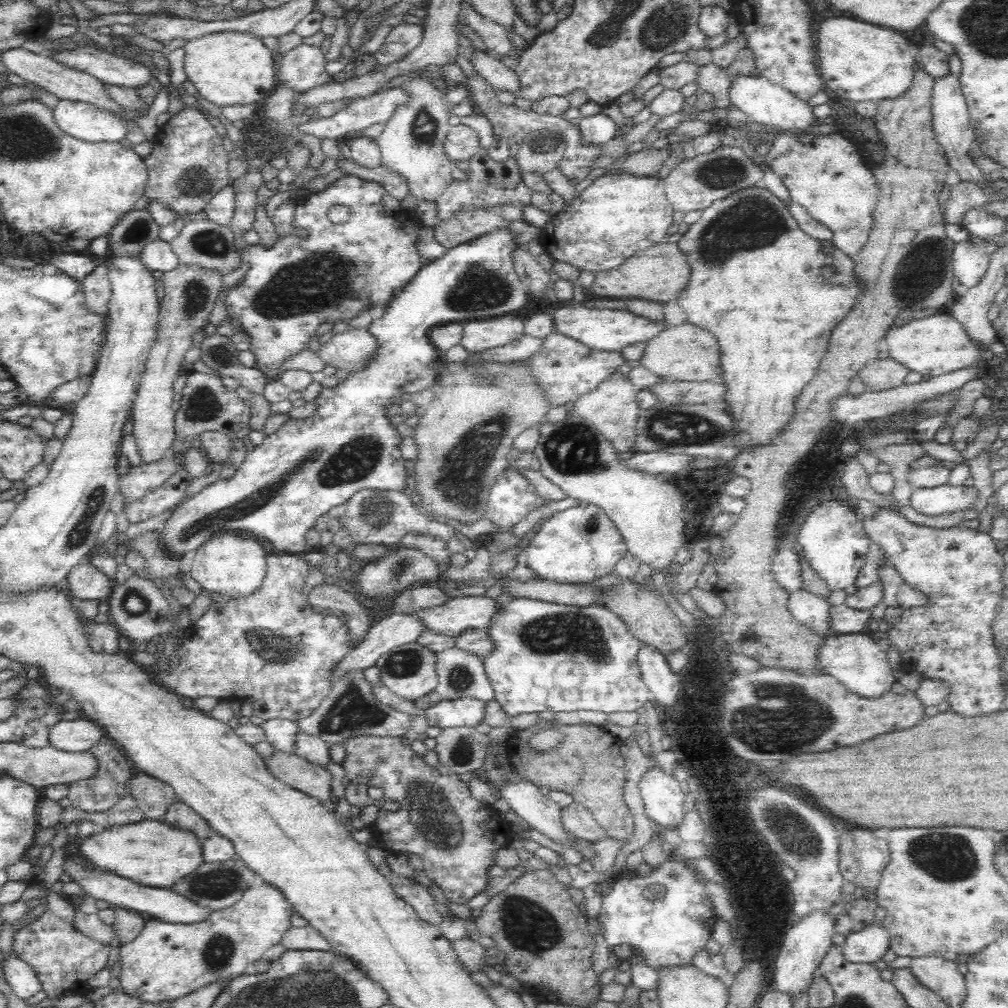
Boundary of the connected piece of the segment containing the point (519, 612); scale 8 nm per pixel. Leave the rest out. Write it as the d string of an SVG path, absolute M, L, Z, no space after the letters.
M515 598L503 609L500 609L497 615L494 615L493 623L487 630L487 633L493 639L495 647L487 657L483 658L486 675L488 675L488 679L494 688L495 702L498 702L511 718L519 714L545 711L559 713L586 710L605 712L609 716L616 712L628 712L632 714L638 713L644 704L653 699L653 694L650 693L650 690L648 690L646 684L643 682L638 664L638 653L642 646L641 642L630 634L625 622L622 622L622 619L618 618L617 614L611 613L610 610L606 610L604 607L594 604L585 607L566 606L558 603L542 602L533 598Z

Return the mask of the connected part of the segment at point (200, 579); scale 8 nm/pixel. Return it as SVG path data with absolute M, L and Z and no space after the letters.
M216 533L204 546L198 547L192 560L191 576L200 584L202 590L206 590L214 597L218 594L230 596L230 598L244 598L254 594L261 586L267 574L267 554L253 537L235 533Z

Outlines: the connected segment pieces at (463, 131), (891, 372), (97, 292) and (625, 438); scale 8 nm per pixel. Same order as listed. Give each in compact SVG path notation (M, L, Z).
M464 123L450 126L444 141L444 150L453 163L468 160L480 147L480 139L472 127Z
M876 358L859 370L859 376L867 388L872 391L885 391L904 383L911 370L901 362L890 358Z
M99 263L94 272L82 281L85 307L91 313L105 317L109 311L110 281L105 263Z
M616 372L610 379L600 385L596 391L585 394L584 397L572 404L572 413L595 425L595 428L614 445L618 452L626 452L633 450L635 446L635 428L640 413L636 396L637 391L627 378L627 375Z

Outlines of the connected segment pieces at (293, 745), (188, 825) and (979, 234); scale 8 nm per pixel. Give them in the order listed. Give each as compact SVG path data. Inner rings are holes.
M276 718L264 722L261 727L264 731L264 741L274 747L274 754L282 752L289 756L296 755L298 734L304 734L298 727L298 722Z
M175 799L164 814L164 823L175 828L192 831L200 840L206 840L214 833L206 819L191 810L185 802Z
M981 208L968 210L964 221L960 225L972 238L998 239L1007 232L1007 220L996 217L995 214L986 213Z

